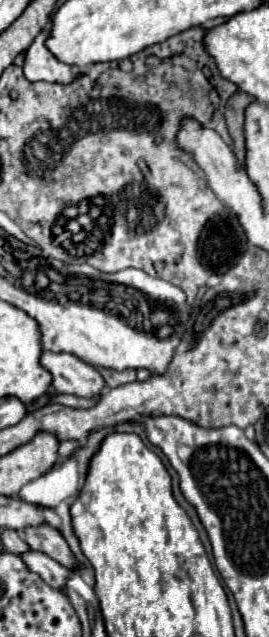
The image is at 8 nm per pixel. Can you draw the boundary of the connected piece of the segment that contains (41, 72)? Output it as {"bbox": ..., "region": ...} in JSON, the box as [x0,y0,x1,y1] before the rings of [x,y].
{"bbox":[24,30,80,84],"region":[[[48,30],[40,32],[32,46],[26,50],[26,64],[24,64],[24,76],[32,82],[44,80],[44,82],[56,82],[56,84],[70,84],[72,80],[80,78],[80,72],[74,72],[72,66],[60,62],[48,48],[46,38],[50,36]]]}

